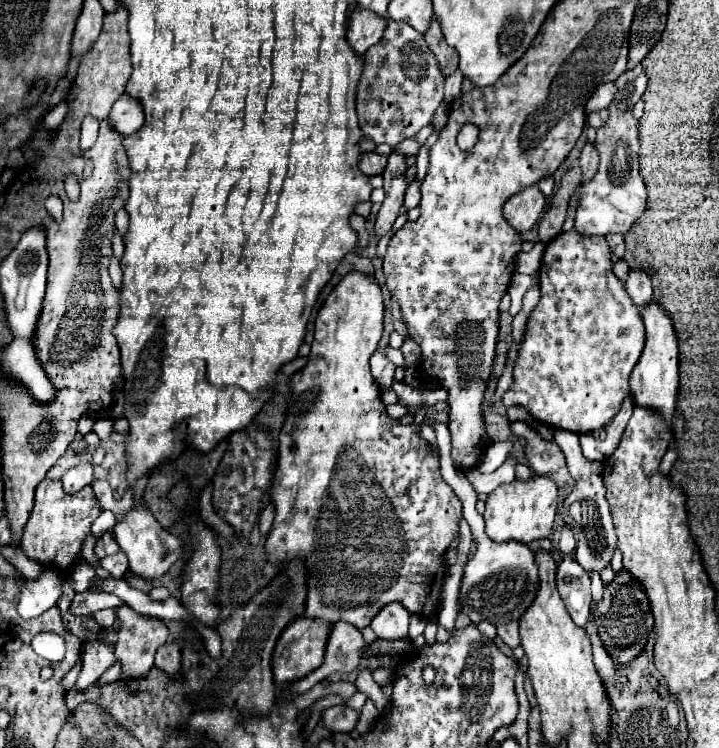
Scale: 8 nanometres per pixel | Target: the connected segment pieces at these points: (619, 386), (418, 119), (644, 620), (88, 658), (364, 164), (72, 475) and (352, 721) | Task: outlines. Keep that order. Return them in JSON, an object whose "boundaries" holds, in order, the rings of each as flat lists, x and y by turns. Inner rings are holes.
{"boundaries":[[[577,230,561,232,543,252,539,268,541,300,529,316,525,340,521,342,513,386,505,392,503,404,523,406,535,420,551,428,571,430,575,434,589,434,607,426,629,396,629,374,637,364,643,344,645,328,639,308,631,302,625,286,613,274,611,250,607,240,587,238]],[[389,20,381,42,371,46,363,56,363,74,357,86,357,114,363,136,375,144,389,144,393,148,425,128,443,100,445,76,423,34,417,34,405,22]],[[621,570,615,574,611,584,603,586,603,596,599,602,591,604,591,610,593,610,593,620,597,624,599,638,605,646,607,654,611,656,611,660,615,664,633,662,637,658,637,654,641,654,643,646,647,644,647,640,655,628,655,624,653,624,655,620,653,620,649,598,647,598,647,592,643,590,643,584,635,582,635,578,631,578,631,574,627,574,627,570]],[[91,640,83,644,83,670,77,678,77,686,85,688,91,686,95,680,99,680,99,676,113,666,117,661,115,655,115,644,107,644,103,640]],[[363,152,359,158,359,170,365,176,373,176,373,174,381,174,387,166,387,156,379,156,375,152]],[[79,464,67,470,67,474,61,478,63,490,67,494,79,492,83,486,89,486,93,482,93,466,91,464]],[[345,704,333,706,323,712,323,726,331,732,351,732,357,724,357,712]]]}

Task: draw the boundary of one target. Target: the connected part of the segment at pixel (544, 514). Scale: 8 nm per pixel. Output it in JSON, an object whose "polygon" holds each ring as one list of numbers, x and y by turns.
{"polygon":[[535,476,527,482,513,480,511,484,499,486,495,492,489,494,485,502,485,532,489,538,495,542,507,542,507,540,517,540,517,542,533,542,547,538,553,528,553,518,557,510,557,486,553,480,545,476]]}

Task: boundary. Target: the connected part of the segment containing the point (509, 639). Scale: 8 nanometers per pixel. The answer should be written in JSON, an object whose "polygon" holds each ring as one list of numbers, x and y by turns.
{"polygon":[[507,622,503,626,497,628,497,636,509,646,509,648,517,648,519,646,519,626,517,622]]}

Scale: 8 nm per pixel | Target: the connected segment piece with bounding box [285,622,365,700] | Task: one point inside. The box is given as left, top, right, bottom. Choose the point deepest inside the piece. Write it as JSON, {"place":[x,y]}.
{"place":[342,651]}

